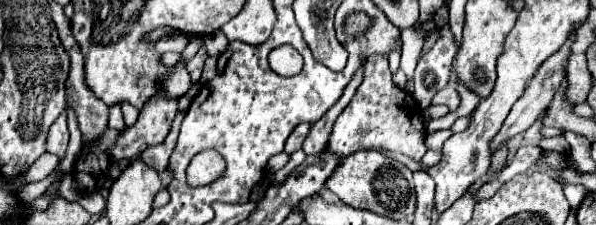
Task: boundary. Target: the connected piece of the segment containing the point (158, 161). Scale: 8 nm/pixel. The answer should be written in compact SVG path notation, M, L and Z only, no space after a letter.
M186 111L177 113L172 122L172 131L170 131L170 135L166 137L166 141L164 141L162 145L148 147L144 153L136 155L134 159L128 159L128 165L130 165L130 163L134 163L136 159L142 159L142 161L144 161L148 167L156 167L156 171L162 171L162 169L166 169L166 165L168 165L168 159L170 159L170 153L172 153L172 149L176 147L180 123L182 123L185 115Z

